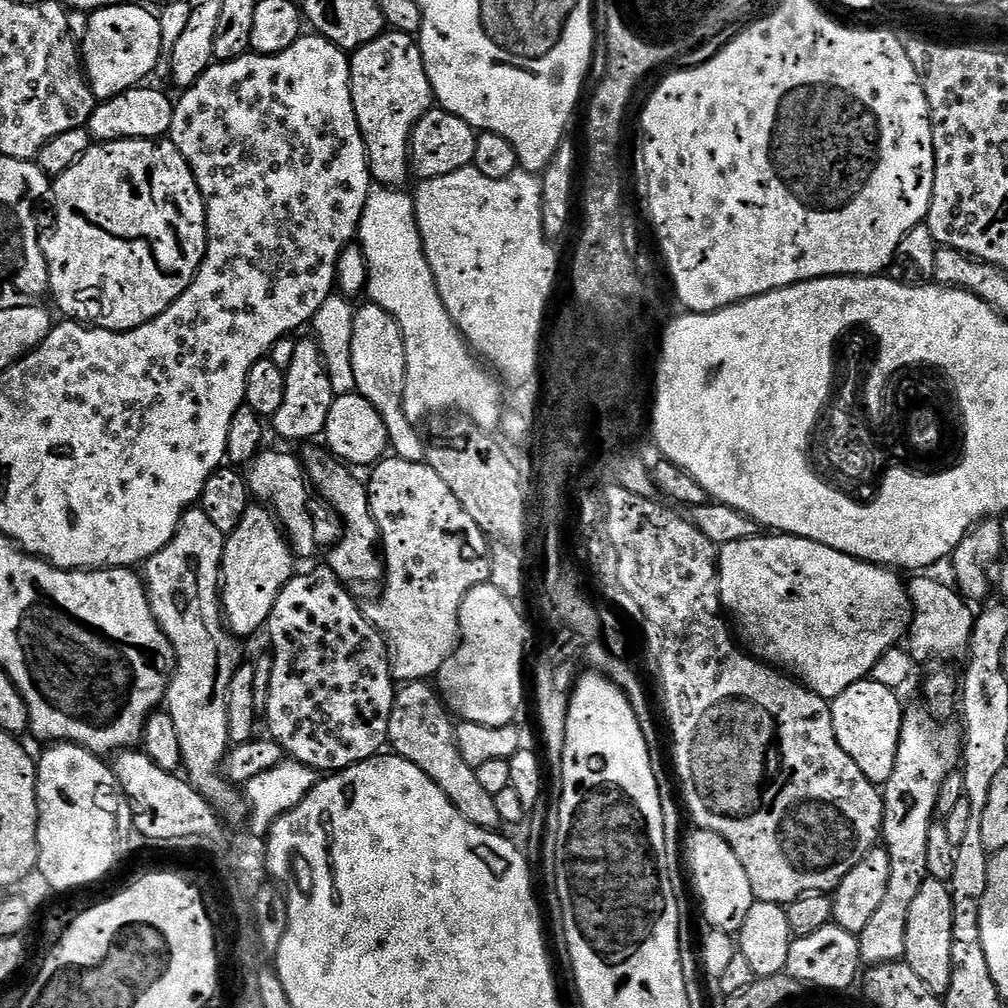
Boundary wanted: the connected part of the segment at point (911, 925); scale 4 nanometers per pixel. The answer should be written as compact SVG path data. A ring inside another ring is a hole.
M931 878L922 882L922 887L918 890L918 895L914 898L914 902L910 905L910 914L906 918L906 950L904 951L903 963L910 966L910 970L914 970L914 974L918 974L918 978L922 978L922 982L926 982L926 986L934 993L935 996L943 998L948 992L950 986L950 974L952 973L952 959L950 958L950 946L952 945L952 889L945 881L933 880Z

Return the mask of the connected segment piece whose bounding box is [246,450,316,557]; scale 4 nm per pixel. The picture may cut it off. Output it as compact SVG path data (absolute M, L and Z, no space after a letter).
M264 450L253 457L251 463L247 465L246 479L249 493L255 499L256 496L260 499L257 501L274 509L274 515L281 529L290 537L293 553L297 557L314 555L316 552L316 524L312 521L311 510L308 509L310 485L306 479L303 463L297 457L295 460L288 452Z

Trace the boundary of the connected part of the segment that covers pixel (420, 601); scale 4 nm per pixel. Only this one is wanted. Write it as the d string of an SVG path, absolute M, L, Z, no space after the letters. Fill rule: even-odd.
M385 458L371 472L372 477L366 480L370 510L374 514L374 522L378 522L384 567L392 564L392 588L383 589L388 591L388 600L400 600L400 604L392 604L392 608L384 612L384 616L388 616L388 620L384 620L384 628L388 628L392 636L404 636L404 632L408 632L408 644L400 640L400 648L408 648L408 664L416 668L419 680L427 681L435 677L432 668L442 667L456 649L462 598L474 586L488 583L492 557L490 540L478 522L462 510L462 502L454 498L454 490L450 490L450 486L434 474L428 463ZM396 580L404 580L404 584L396 588Z

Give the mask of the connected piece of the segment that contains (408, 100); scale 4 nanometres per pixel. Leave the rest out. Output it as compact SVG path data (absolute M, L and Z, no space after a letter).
M385 30L378 38L366 42L351 53L352 65L352 101L354 114L358 118L360 133L368 155L368 169L372 172L373 181L377 185L389 188L400 188L410 180L408 167L408 140L416 123L433 107L434 97L430 78L424 69L424 59L420 53L420 45L413 37Z

